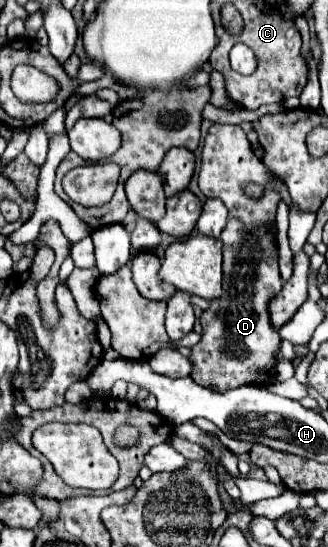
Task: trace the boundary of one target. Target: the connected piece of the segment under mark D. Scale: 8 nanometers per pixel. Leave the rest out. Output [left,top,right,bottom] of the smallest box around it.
[189,219,283,391]

